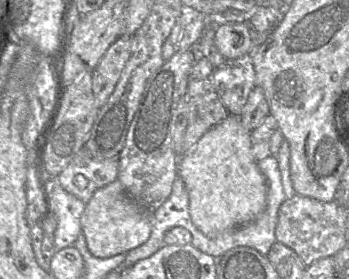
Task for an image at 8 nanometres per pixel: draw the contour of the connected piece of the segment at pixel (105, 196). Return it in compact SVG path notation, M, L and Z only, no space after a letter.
M118 179L96 190L81 216L81 231L86 237L87 246L98 258L127 253L142 245L150 236L151 226L152 212L131 199Z

